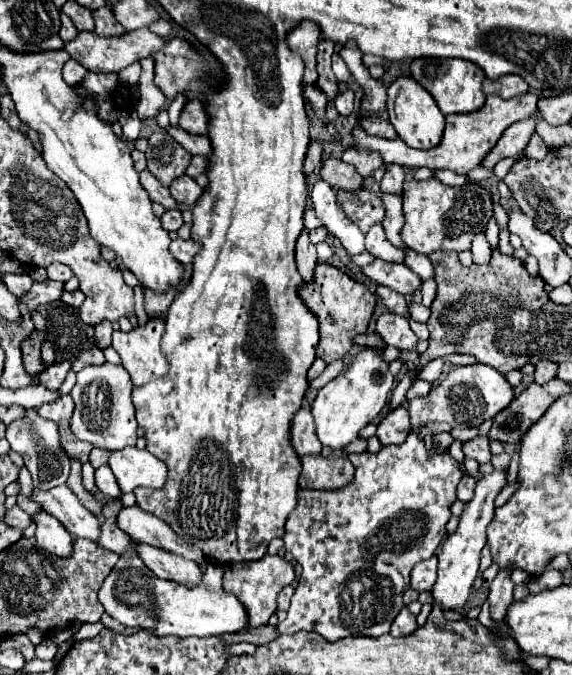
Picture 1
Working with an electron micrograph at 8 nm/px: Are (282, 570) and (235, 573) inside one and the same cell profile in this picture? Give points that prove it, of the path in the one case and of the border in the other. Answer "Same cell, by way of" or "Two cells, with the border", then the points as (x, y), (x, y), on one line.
Same cell, by way of (266, 564)

